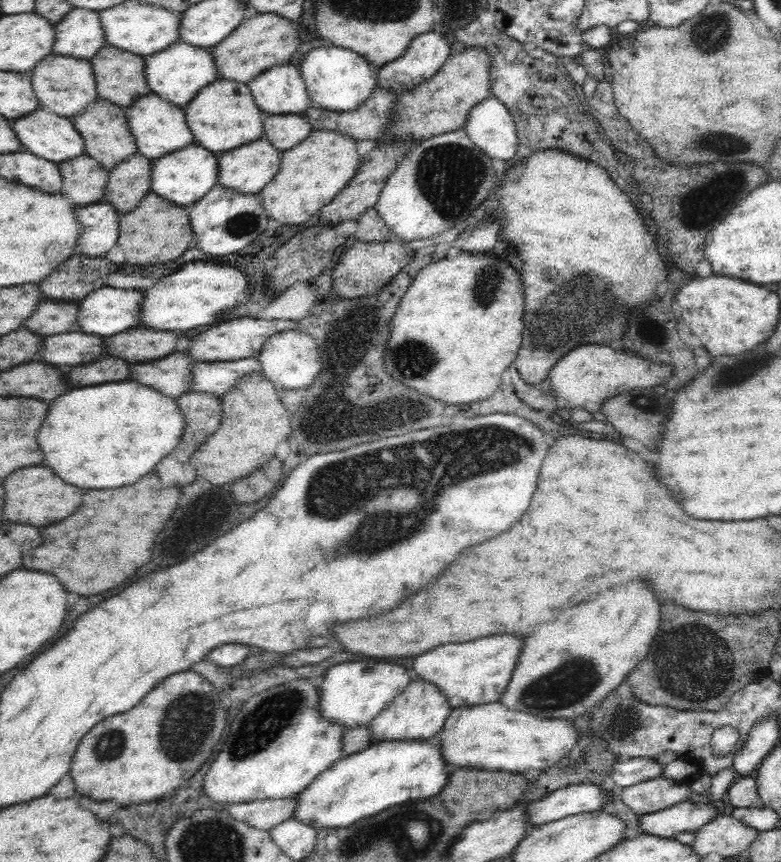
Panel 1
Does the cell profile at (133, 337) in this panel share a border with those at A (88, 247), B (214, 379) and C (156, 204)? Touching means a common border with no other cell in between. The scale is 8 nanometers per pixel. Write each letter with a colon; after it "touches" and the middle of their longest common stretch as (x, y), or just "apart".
A: apart
B: apart
C: apart

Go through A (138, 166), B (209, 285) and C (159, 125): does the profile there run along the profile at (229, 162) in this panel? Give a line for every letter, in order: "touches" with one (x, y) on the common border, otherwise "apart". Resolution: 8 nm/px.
A: apart
B: apart
C: apart

